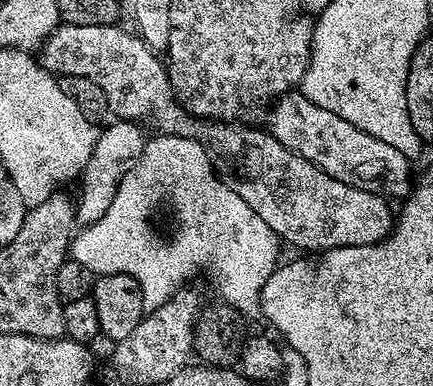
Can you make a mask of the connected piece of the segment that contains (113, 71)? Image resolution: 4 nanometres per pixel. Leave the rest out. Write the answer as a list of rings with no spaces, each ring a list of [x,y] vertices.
[[[59,25],[57,30],[50,33],[50,37],[40,47],[40,61],[42,67],[54,76],[84,76],[92,80],[92,84],[100,87],[106,97],[107,111],[115,119],[123,122],[141,123],[142,118],[150,118],[153,128],[160,134],[173,134],[179,138],[191,138],[202,145],[207,158],[210,159],[214,173],[272,232],[277,234],[283,243],[291,242],[299,246],[302,252],[317,252],[331,250],[337,246],[374,246],[382,242],[392,232],[396,218],[390,214],[391,203],[381,194],[364,192],[360,188],[352,188],[348,184],[340,184],[340,180],[332,180],[328,172],[316,168],[304,156],[295,150],[284,148],[280,140],[276,140],[269,129],[256,130],[246,124],[231,124],[229,122],[215,122],[205,118],[195,118],[180,105],[174,96],[174,89],[170,86],[170,76],[157,53],[147,46],[137,33],[122,30],[116,26],[68,26]]]

